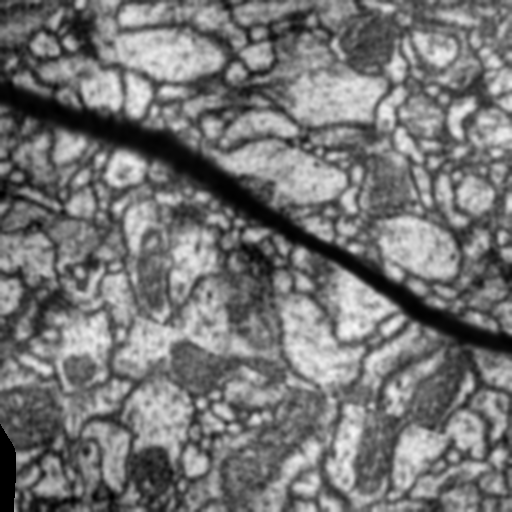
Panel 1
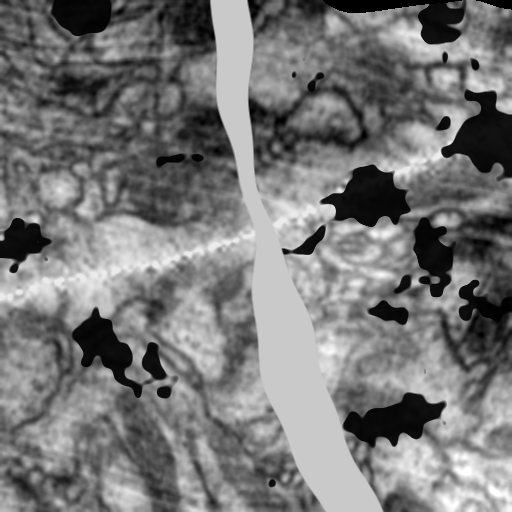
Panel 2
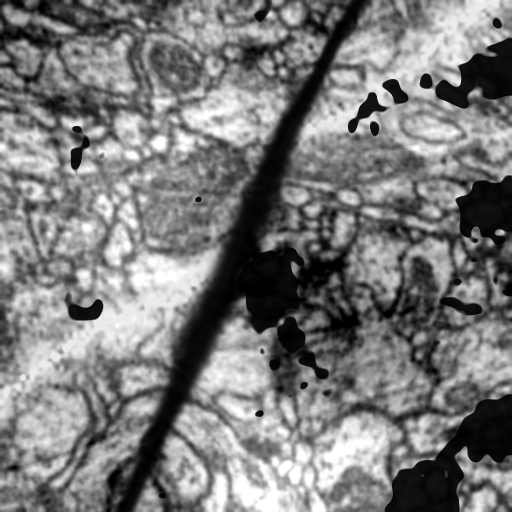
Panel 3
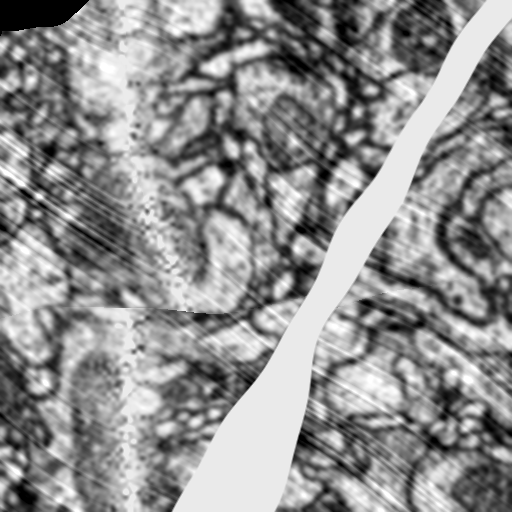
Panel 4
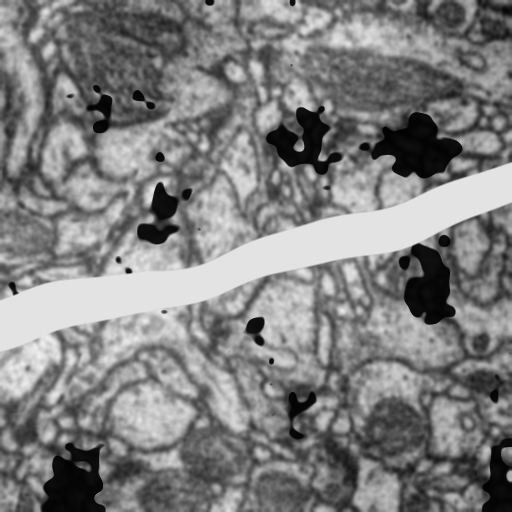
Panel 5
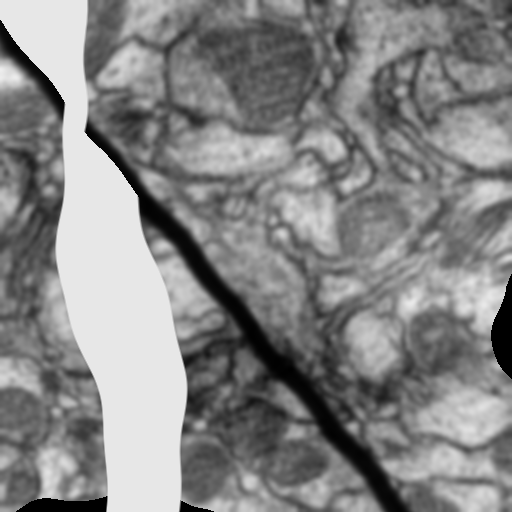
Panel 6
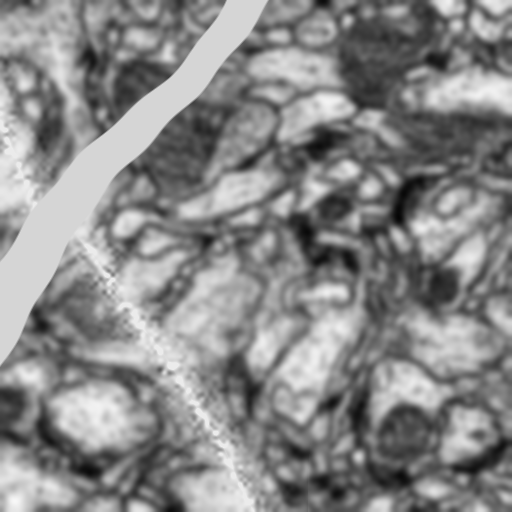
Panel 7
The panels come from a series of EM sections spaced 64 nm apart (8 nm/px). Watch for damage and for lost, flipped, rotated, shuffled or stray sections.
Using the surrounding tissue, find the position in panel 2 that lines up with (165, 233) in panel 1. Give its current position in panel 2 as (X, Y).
(489, 268)

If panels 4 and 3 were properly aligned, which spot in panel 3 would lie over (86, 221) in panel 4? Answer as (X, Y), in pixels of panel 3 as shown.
(194, 159)

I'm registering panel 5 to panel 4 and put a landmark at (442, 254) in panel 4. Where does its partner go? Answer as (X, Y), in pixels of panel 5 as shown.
(165, 334)

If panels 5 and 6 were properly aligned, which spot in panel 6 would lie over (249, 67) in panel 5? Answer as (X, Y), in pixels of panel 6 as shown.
(161, 126)

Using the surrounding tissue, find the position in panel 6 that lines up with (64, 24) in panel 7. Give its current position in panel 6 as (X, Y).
(368, 15)

